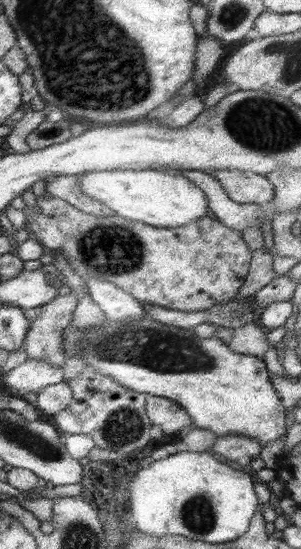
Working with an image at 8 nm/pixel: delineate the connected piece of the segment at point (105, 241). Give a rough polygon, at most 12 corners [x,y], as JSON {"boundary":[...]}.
{"boundary":[[46,191],[24,229],[87,279],[177,311],[227,302],[251,250],[210,215],[153,229]]}

